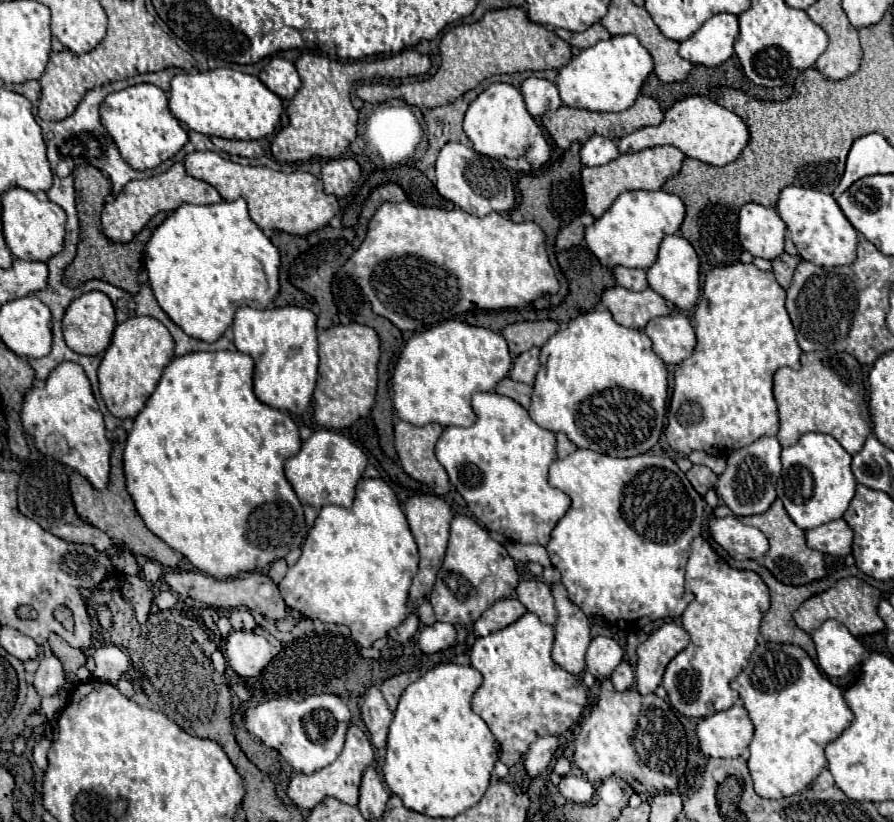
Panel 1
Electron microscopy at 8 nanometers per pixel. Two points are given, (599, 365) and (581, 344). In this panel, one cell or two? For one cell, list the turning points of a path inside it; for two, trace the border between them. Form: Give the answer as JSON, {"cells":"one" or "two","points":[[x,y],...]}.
{"cells":"one","points":[[586,355]]}

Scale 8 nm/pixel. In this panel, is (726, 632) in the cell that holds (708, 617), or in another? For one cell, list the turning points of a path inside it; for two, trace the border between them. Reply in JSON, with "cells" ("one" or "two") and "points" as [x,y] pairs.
{"cells":"one","points":[[717,626]]}

